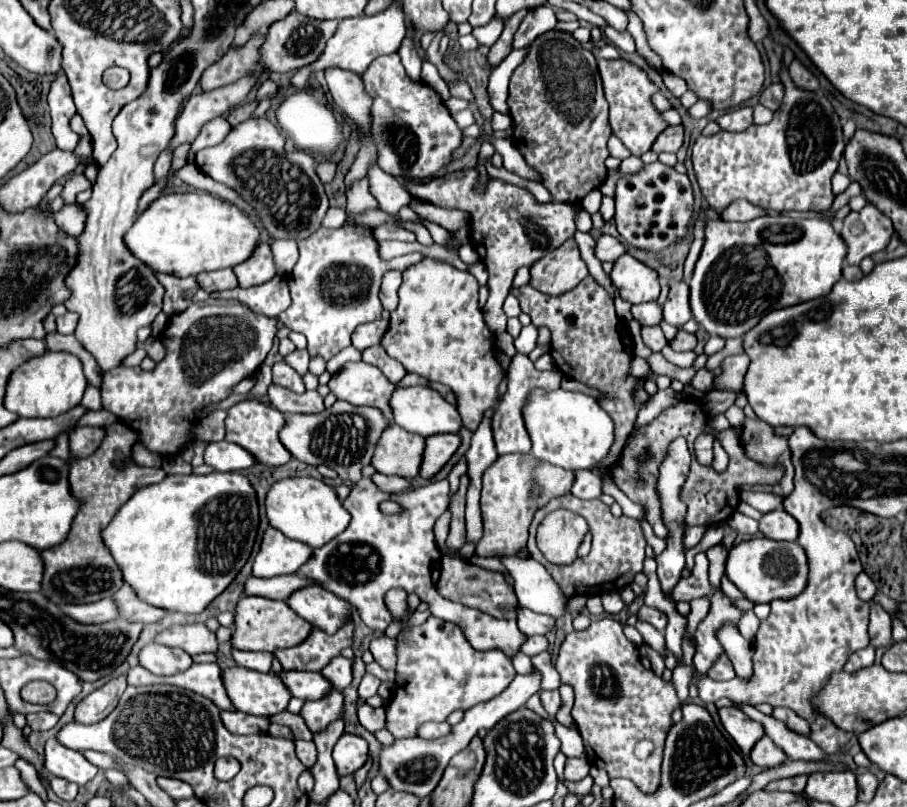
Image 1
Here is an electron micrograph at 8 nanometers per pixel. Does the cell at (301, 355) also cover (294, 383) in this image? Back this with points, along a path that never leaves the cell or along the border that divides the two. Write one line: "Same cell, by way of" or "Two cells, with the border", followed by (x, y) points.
Two cells, with the border (283, 359), (303, 377)

